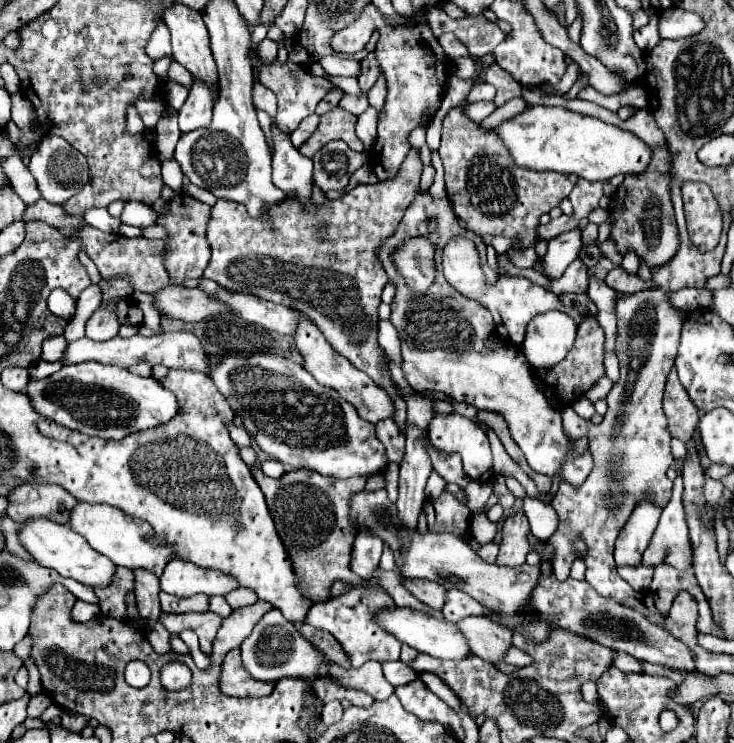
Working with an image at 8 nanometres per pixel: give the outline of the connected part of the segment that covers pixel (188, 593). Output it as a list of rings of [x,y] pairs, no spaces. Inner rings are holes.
[[[172,559],[166,565],[160,581],[162,591],[178,597],[192,597],[196,593],[226,595],[228,591],[240,587],[238,581],[232,581],[232,577],[212,569],[196,567],[194,563],[184,559]]]

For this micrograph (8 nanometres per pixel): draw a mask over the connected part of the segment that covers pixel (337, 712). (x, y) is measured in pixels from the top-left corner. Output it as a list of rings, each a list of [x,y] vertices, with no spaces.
[[[338,699],[324,703],[324,709],[322,709],[322,721],[324,721],[324,725],[336,723],[336,721],[340,721],[340,717],[342,717],[342,705],[340,705]]]

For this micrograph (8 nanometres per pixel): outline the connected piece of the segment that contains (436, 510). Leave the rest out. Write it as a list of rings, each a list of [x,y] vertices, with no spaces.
[[[444,489],[438,499],[426,501],[424,511],[426,511],[428,529],[434,533],[450,531],[462,537],[462,533],[470,527],[470,515],[472,515],[470,509],[462,505],[448,489]]]

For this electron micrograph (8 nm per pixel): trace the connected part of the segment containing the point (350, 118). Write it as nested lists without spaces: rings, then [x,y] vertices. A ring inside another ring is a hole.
[[[340,105],[320,117],[318,129],[312,137],[300,145],[300,153],[306,157],[314,157],[328,141],[342,139],[354,151],[364,151],[364,143],[356,135],[356,115],[344,111]]]

